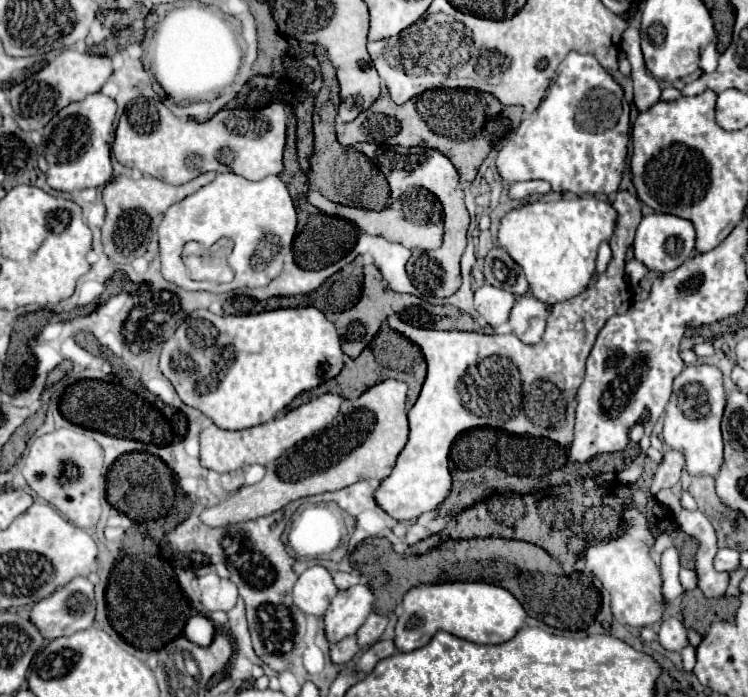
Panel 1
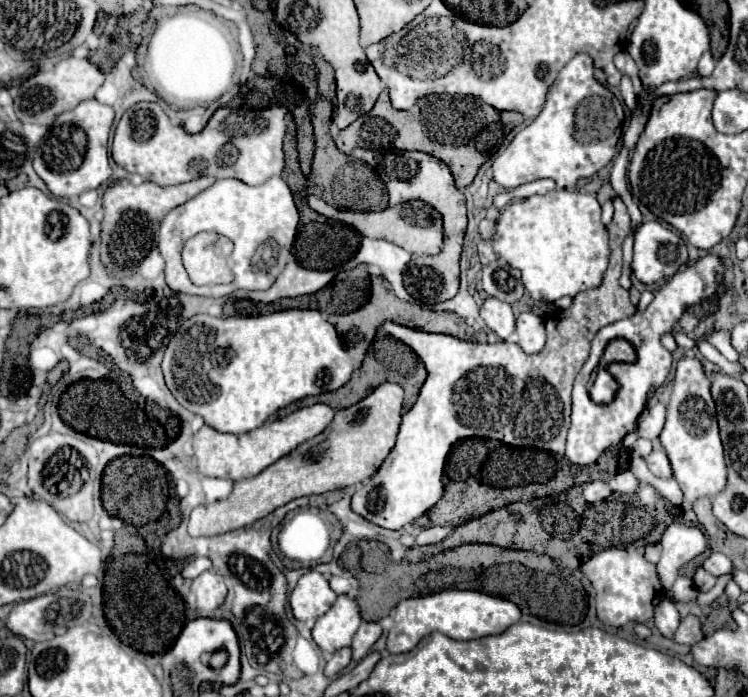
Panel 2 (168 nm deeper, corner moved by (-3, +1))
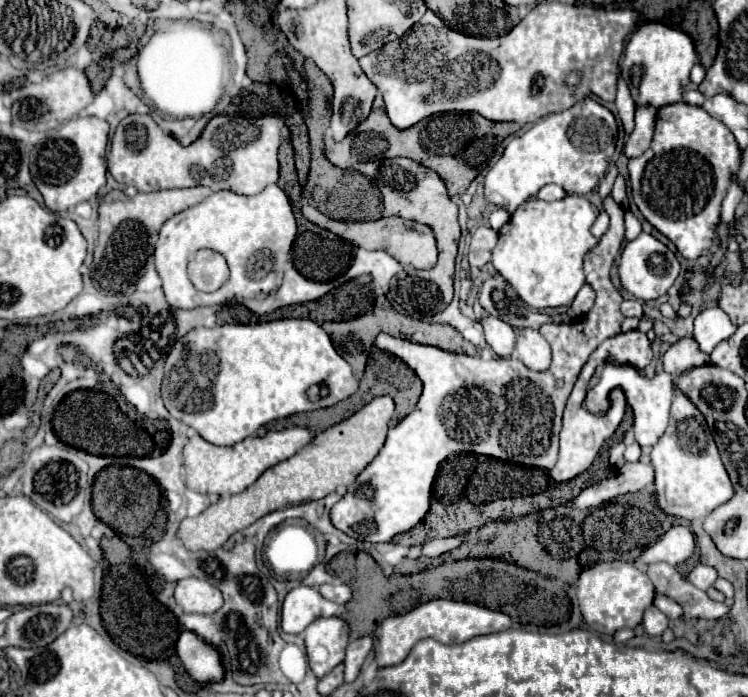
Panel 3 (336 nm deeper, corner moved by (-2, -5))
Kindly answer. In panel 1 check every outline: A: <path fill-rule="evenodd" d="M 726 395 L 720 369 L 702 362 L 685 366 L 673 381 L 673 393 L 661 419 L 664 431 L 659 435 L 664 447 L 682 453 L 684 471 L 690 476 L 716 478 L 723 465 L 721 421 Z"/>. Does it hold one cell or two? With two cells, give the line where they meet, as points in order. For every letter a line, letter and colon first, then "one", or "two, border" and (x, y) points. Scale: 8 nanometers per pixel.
A: one

